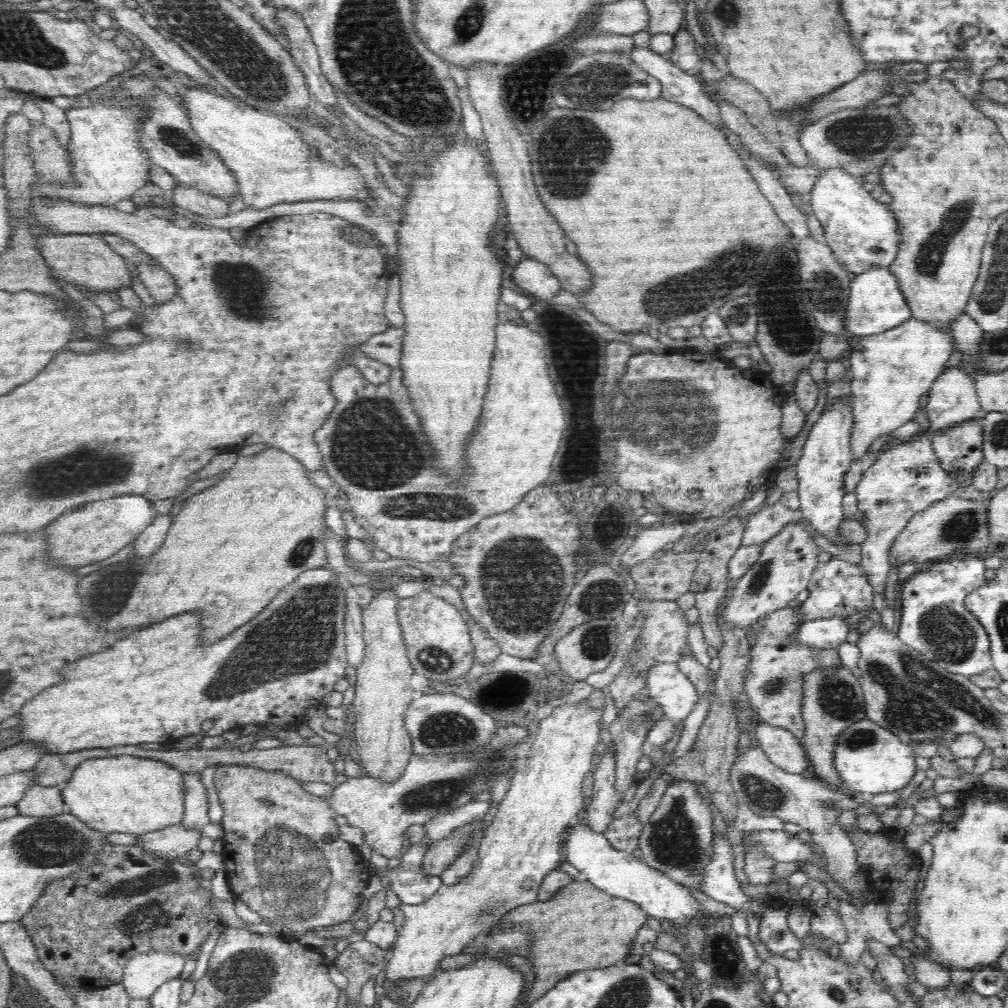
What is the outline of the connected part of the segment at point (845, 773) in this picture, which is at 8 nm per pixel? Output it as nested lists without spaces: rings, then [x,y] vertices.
[[[866,718],[854,722],[838,736],[834,765],[842,781],[856,793],[880,794],[898,791],[911,783],[917,765],[915,752],[898,735]]]

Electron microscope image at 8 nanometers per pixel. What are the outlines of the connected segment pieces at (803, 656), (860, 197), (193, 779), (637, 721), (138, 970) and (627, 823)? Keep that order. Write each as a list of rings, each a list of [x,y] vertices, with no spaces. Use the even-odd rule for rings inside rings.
[[[794,601],[784,608],[758,618],[756,623],[761,629],[751,635],[750,662],[743,682],[744,694],[749,698],[749,705],[755,710],[761,722],[789,730],[799,738],[806,730],[802,719],[804,676],[816,668],[845,668],[839,659],[837,649],[792,643],[792,634],[798,632],[798,628],[804,623],[798,617],[801,604]]]
[[[838,168],[818,169],[820,176],[810,194],[813,213],[824,229],[824,242],[850,275],[888,267],[898,252],[900,231],[889,205],[878,202],[861,186],[859,177]]]
[[[184,773],[185,804],[181,823],[188,829],[202,830],[209,824],[208,810],[210,796],[202,783],[200,773]]]
[[[634,699],[627,704],[625,709],[622,709],[618,716],[612,721],[609,726],[609,732],[612,738],[612,745],[616,748],[616,783],[615,790],[625,796],[625,792],[633,782],[634,775],[637,773],[636,768],[640,759],[646,755],[648,748],[646,734],[650,732],[650,728],[665,717],[665,712],[662,707],[652,699],[646,700]]]
[[[171,950],[142,952],[128,960],[120,983],[131,1000],[150,999],[159,986],[179,976],[184,964],[182,955]]]
[[[636,812],[626,814],[608,826],[602,834],[608,839],[612,847],[632,853],[639,848],[640,831],[643,830]]]

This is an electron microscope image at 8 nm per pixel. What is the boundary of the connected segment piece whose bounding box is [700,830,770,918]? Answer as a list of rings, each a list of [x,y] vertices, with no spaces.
[[[714,830],[712,847],[714,847],[714,854],[706,866],[706,874],[701,881],[700,892],[710,899],[728,904],[737,912],[745,915],[751,912],[761,918],[770,908],[769,902],[755,900],[742,892],[742,885],[734,875],[734,853],[726,836]]]

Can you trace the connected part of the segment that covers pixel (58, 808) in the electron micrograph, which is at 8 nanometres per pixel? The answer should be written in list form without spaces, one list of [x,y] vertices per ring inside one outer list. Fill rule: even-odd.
[[[34,786],[24,794],[15,808],[22,816],[50,817],[69,813],[61,790],[61,786]]]

